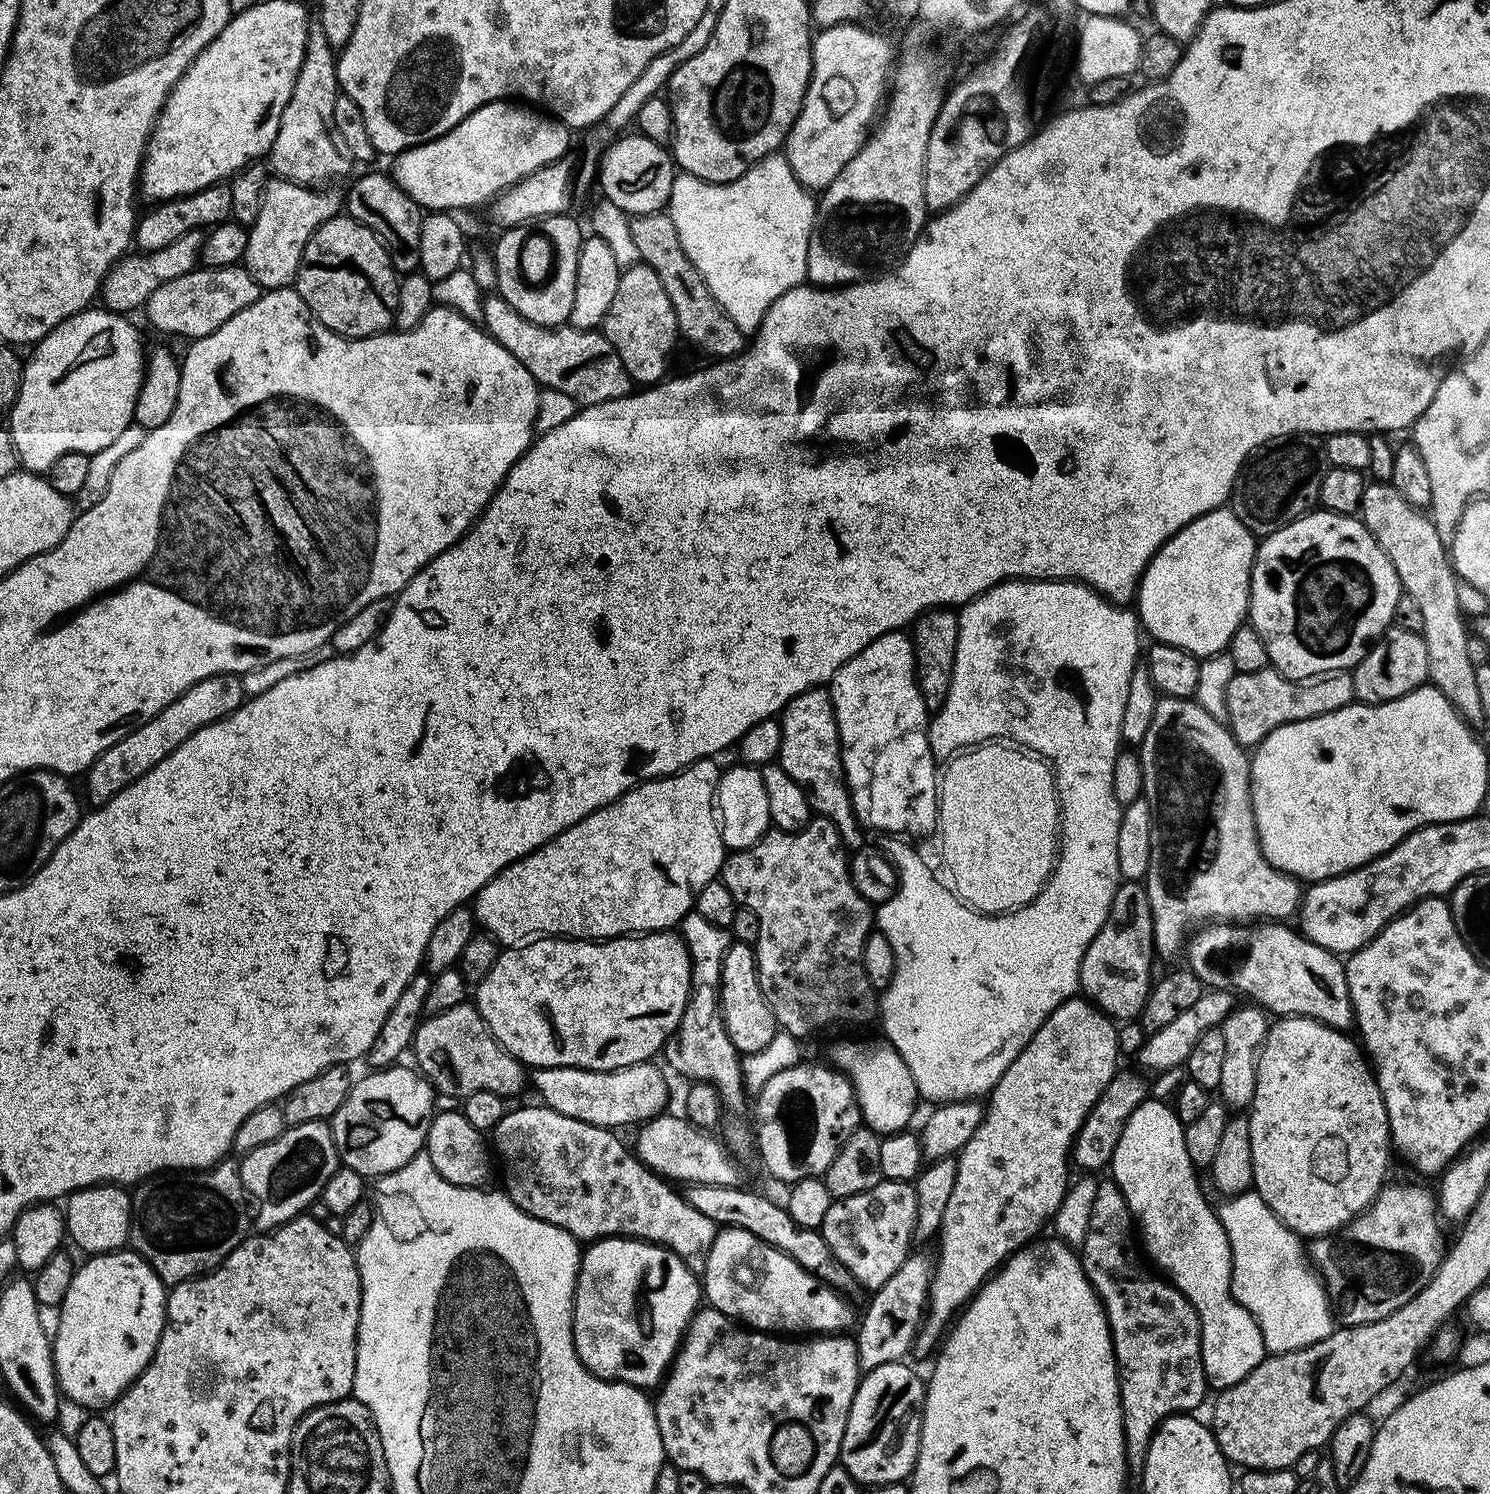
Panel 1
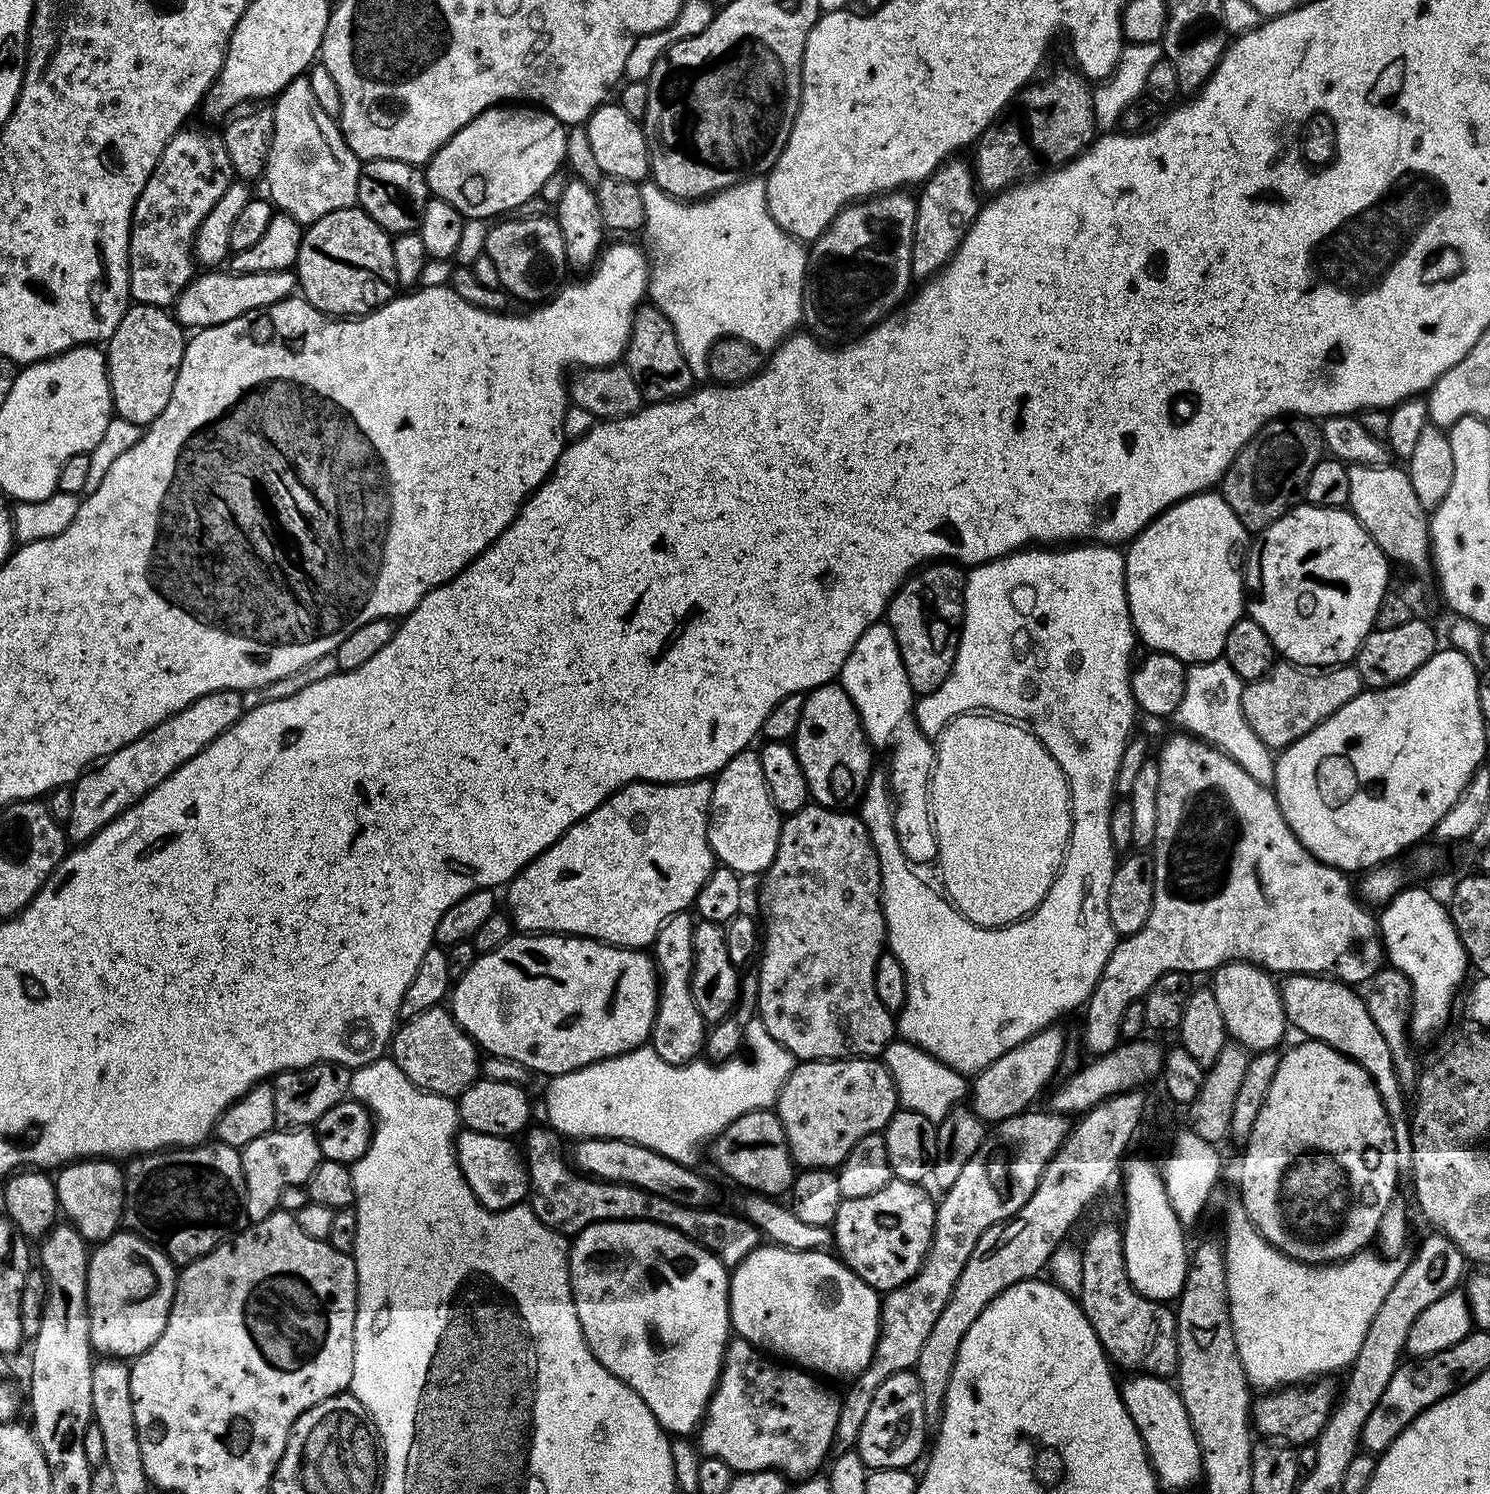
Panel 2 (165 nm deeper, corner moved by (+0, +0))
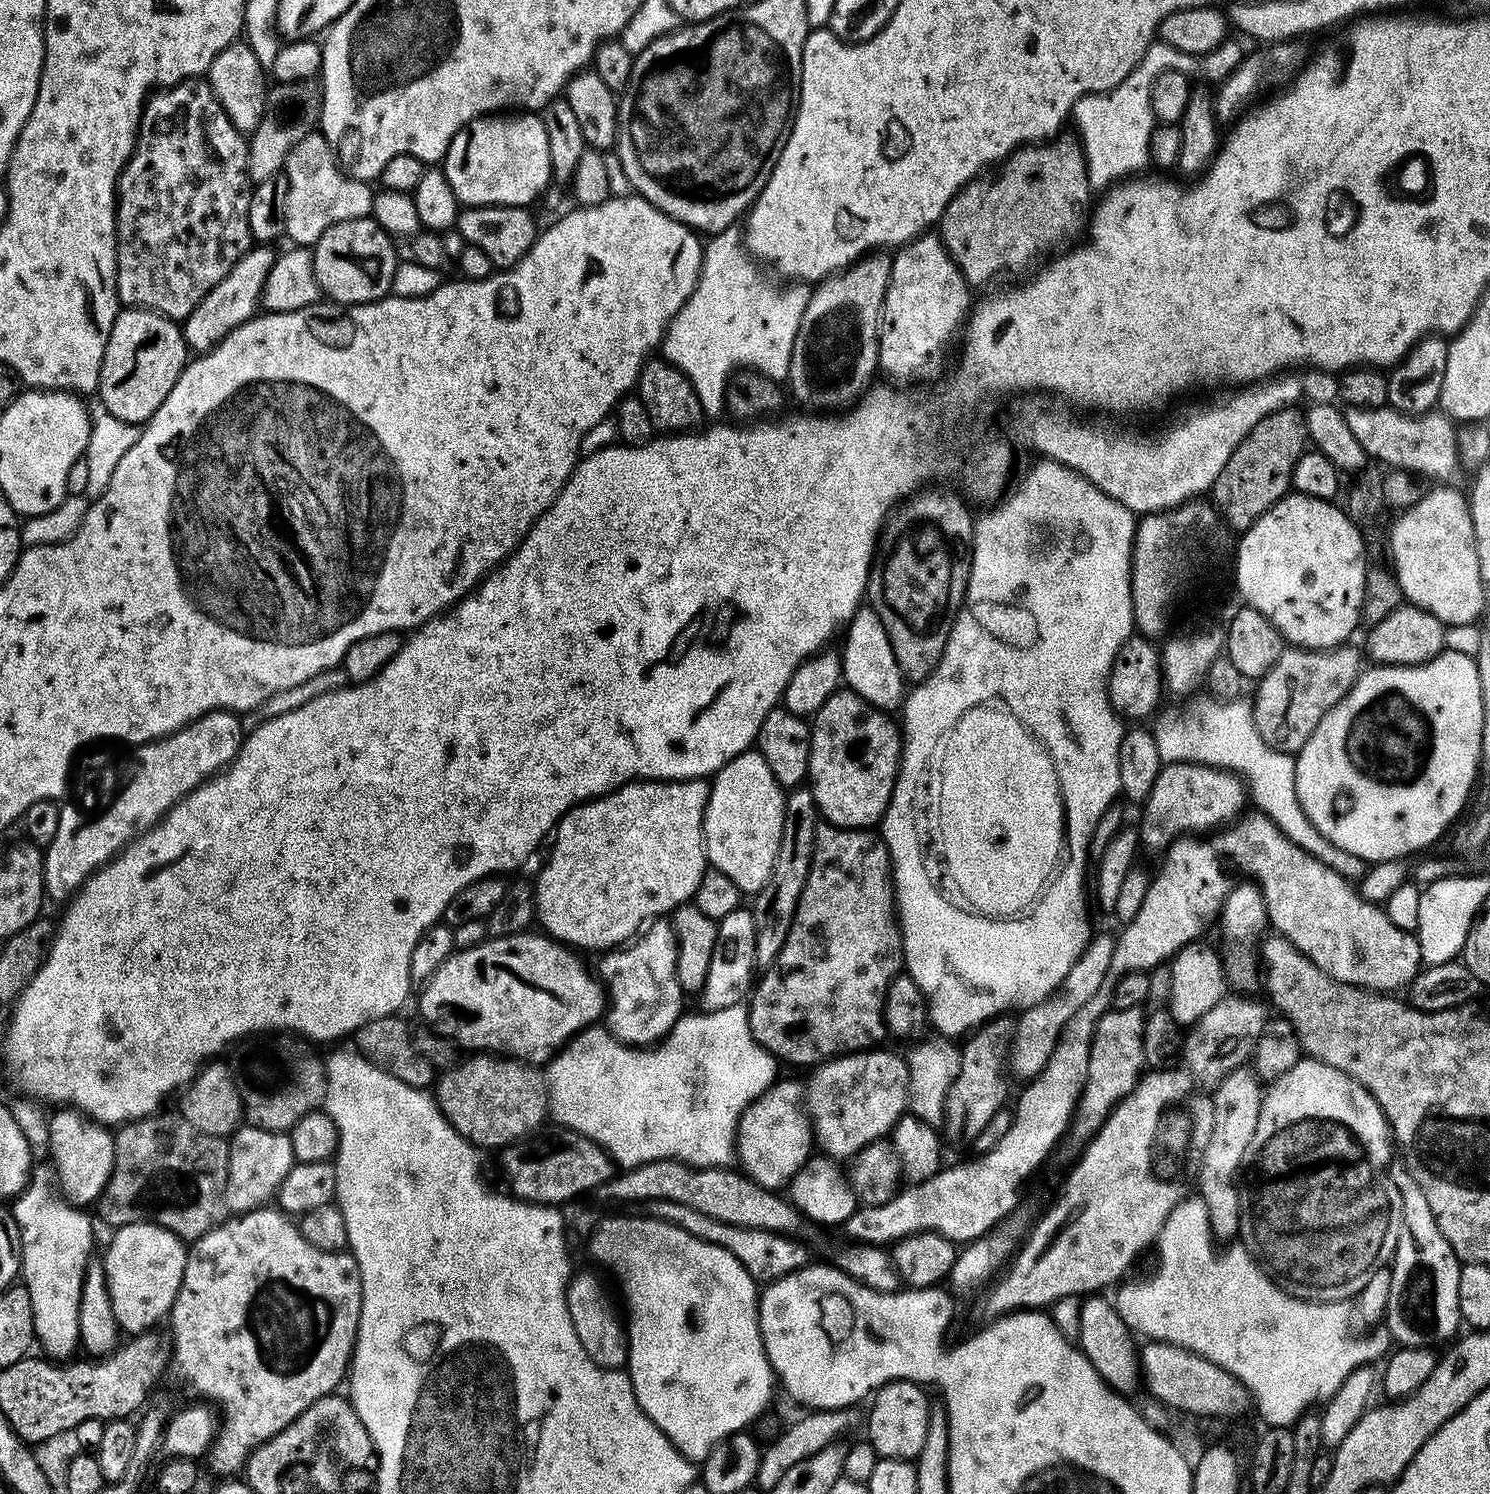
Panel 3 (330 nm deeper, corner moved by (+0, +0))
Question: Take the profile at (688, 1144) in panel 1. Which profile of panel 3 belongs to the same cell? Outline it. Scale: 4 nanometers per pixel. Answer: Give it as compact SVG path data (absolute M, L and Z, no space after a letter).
M777 1079L776 1083L763 1092L740 1116L736 1127L736 1155L743 1171L754 1182L758 1182L763 1188L784 1190L791 1185L794 1174L798 1174L800 1167L808 1161L808 1157L814 1152L814 1129L809 1105L806 1103L805 1085L800 1085L796 1080Z

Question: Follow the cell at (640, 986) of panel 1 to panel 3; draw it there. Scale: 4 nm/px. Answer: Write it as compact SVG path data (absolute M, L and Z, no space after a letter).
M521 934L519 936L497 936L489 938L484 943L473 948L461 948L452 953L450 959L442 962L438 970L428 979L428 983L419 989L420 1012L424 1020L432 1028L437 1028L451 1043L460 1045L465 1050L477 1048L480 1054L499 1054L504 1058L511 1058L521 1062L527 1062L533 1066L543 1065L551 1061L561 1050L567 1049L577 1039L579 1032L584 1032L596 1019L603 1017L606 1012L606 989L599 979L579 960L577 953L571 947L565 946L552 939L547 934L532 936L533 934Z

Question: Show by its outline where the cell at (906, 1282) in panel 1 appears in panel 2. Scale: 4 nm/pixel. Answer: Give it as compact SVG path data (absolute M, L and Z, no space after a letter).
M1036 1111L1019 1112L1017 1116L999 1121L993 1127L996 1129L993 1132L991 1129L990 1134L985 1135L974 1158L966 1162L960 1177L954 1181L954 1186L950 1186L941 1195L944 1197L939 1197L930 1250L914 1278L883 1293L880 1327L872 1357L864 1369L855 1373L851 1381L853 1384L845 1390L844 1396L842 1392L838 1424L832 1439L833 1453L851 1452L855 1449L862 1422L866 1422L866 1414L870 1410L870 1402L874 1402L874 1394L878 1394L878 1386L882 1386L890 1374L915 1369L918 1354L922 1354L922 1346L930 1335L930 1329L934 1322L938 1322L942 1306L950 1302L958 1274L962 1274L962 1266L966 1266L970 1254L974 1254L978 1238L982 1238L982 1234L986 1234L986 1230L995 1224L1002 1224L1018 1214L1018 1210L1030 1202L1030 1194L1038 1190L1038 1182L1046 1166L1068 1137L1070 1120L1067 1115L1059 1112Z

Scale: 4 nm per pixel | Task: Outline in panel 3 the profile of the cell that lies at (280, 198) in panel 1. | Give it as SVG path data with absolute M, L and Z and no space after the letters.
M268 246L249 248L245 256L234 262L230 274L226 274L226 278L222 278L222 282L218 282L218 286L214 286L214 290L210 290L210 294L206 294L206 298L202 298L198 306L194 306L194 310L182 324L184 340L193 353L210 351L218 342L222 342L222 338L226 338L226 334L230 334L230 330L242 326L257 315L262 304L266 278L277 258L277 253L271 252L272 250Z

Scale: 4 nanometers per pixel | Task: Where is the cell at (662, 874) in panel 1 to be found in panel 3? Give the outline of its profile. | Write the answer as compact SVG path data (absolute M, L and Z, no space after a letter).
M707 779L698 780L637 780L624 784L620 788L607 792L605 796L598 796L594 800L585 800L565 814L560 823L555 825L554 837L556 841L548 852L548 861L544 869L534 879L534 899L536 901L535 919L541 924L543 931L553 940L573 949L600 948L611 950L627 945L649 922L667 917L680 904L687 904L695 897L698 882L702 882L702 874L706 870L706 853L704 851L704 811L708 805Z

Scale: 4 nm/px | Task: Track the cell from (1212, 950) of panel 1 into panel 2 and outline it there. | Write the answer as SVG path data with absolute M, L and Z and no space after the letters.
M1288 974L1279 985L1280 997L1284 1003L1284 1013L1289 1025L1297 1028L1301 1037L1309 1040L1321 1040L1326 1046L1338 1050L1344 1056L1351 1056L1374 1082L1378 1094L1382 1098L1382 1106L1392 1123L1392 1137L1396 1147L1396 1160L1401 1169L1408 1170L1412 1166L1412 1127L1410 1114L1404 1110L1404 1094L1406 1088L1400 1084L1398 1067L1390 1056L1390 1049L1380 1030L1370 1016L1367 1002L1360 996L1355 987L1331 976L1306 976Z

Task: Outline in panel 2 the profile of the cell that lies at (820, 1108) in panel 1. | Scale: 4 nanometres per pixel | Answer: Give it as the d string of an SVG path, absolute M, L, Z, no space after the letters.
M849 1058L847 1060L806 1060L797 1063L793 1067L791 1074L786 1078L786 1082L780 1091L780 1097L776 1099L774 1111L779 1116L784 1133L786 1134L786 1142L788 1149L792 1155L793 1161L801 1169L806 1168L826 1168L835 1169L846 1158L846 1154L850 1154L850 1150L854 1150L854 1146L862 1138L866 1138L866 1134L871 1132L883 1133L885 1126L890 1122L890 1118L898 1111L898 1101L896 1095L895 1082L892 1080L891 1074L888 1072L887 1066L876 1058Z

